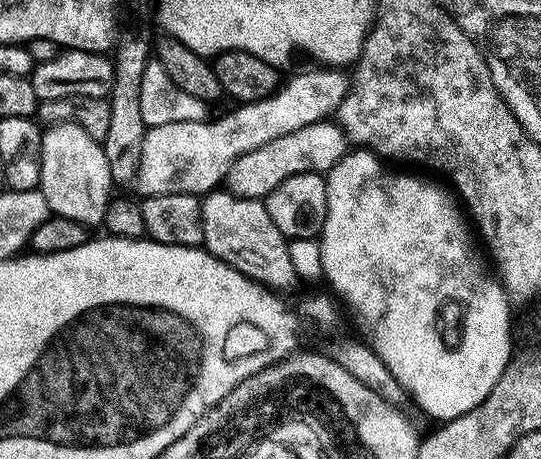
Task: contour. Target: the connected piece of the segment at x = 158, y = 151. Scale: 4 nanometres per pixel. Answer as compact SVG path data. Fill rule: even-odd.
M316 69L305 75L296 75L285 82L269 99L257 103L246 103L237 106L237 111L224 115L221 119L213 118L202 123L171 123L161 127L153 127L143 136L140 147L140 187L145 196L149 195L194 195L207 197L221 186L224 175L231 172L232 166L246 153L254 149L262 149L262 145L270 145L278 141L278 137L286 137L290 133L298 133L298 129L306 129L315 123L331 120L337 114L344 98L348 96L349 76L340 69Z

